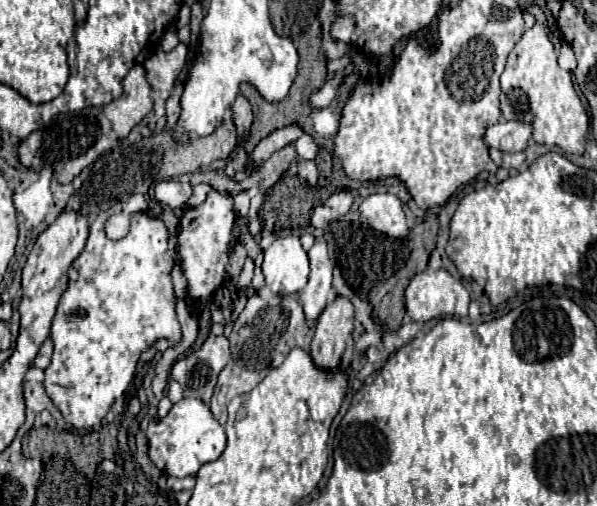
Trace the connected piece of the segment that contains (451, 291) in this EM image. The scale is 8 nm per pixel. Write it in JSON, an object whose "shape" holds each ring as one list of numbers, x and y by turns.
{"shape":[[439,268,439,270,433,270,433,272,429,270,429,272,415,274,415,278,409,282,409,286,405,290,407,314,415,322,427,322,427,320,437,318,437,316,465,318,469,302,471,302,471,298,469,298,467,288,457,278,453,278,445,268]]}

